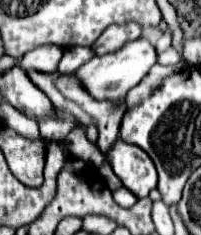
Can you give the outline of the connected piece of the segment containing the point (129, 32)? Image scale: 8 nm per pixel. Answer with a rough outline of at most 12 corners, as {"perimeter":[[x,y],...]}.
{"perimeter":[[139,23],[111,25],[93,43],[107,55],[141,37]]}

